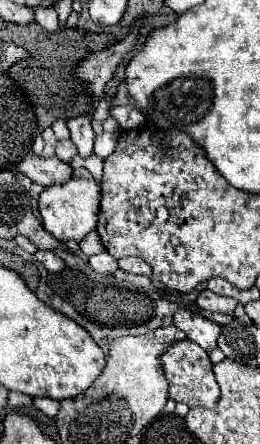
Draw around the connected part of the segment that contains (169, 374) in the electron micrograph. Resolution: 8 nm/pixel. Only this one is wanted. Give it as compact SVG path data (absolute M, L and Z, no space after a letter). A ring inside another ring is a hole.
M191 340L177 342L161 356L161 362L163 362L163 368L165 368L165 378L169 382L171 400L185 402L185 404L189 404L189 408L195 408L195 406L215 406L217 404L219 386L215 382L213 364L211 364L207 352L201 346L197 346Z

